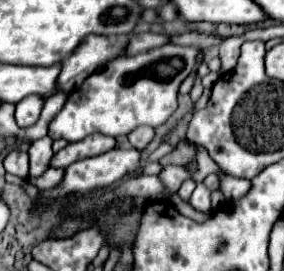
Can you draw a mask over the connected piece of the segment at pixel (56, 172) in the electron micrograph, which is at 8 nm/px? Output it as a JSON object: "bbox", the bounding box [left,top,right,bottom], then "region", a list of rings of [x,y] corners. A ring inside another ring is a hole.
{"bbox":[30,167,64,191],"region":[[[50,167],[42,177],[38,177],[38,179],[30,177],[30,181],[32,181],[38,189],[42,189],[42,191],[50,191],[50,189],[58,187],[58,183],[62,183],[62,175],[64,175],[64,169]]]}

